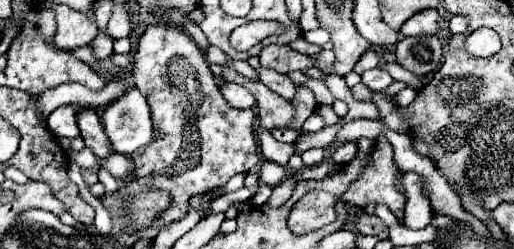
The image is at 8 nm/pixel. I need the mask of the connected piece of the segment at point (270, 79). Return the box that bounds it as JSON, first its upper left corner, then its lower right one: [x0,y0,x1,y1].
[256,68,296,102]

